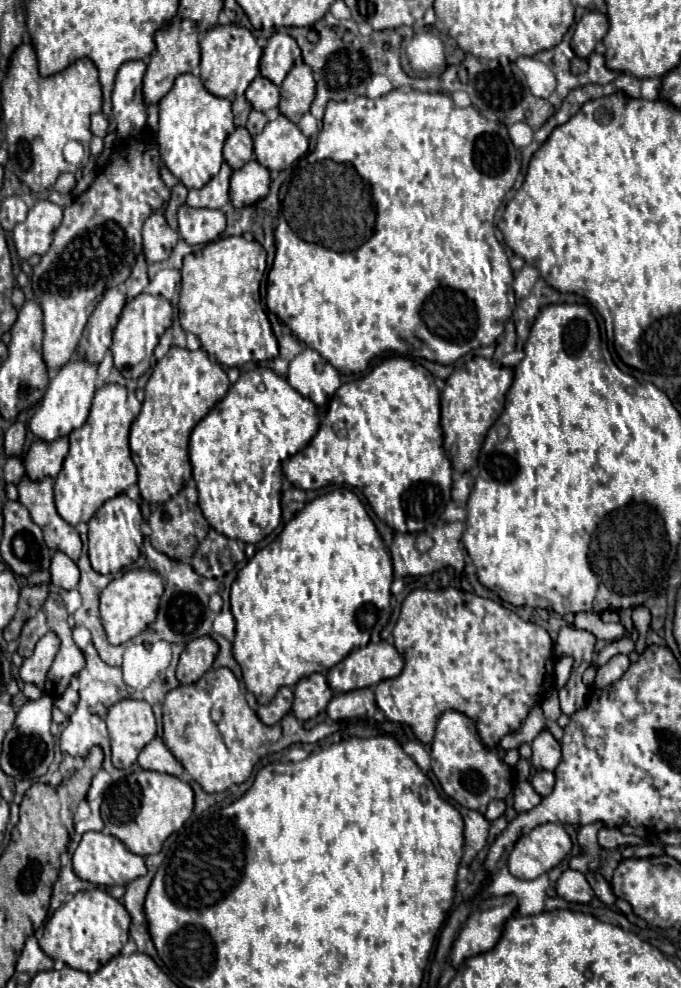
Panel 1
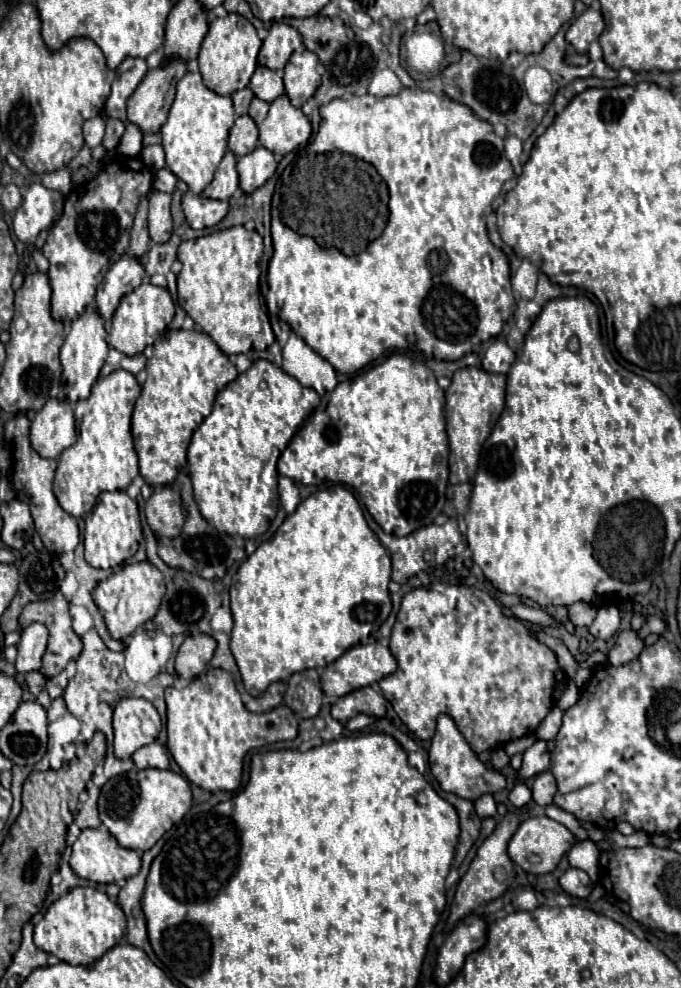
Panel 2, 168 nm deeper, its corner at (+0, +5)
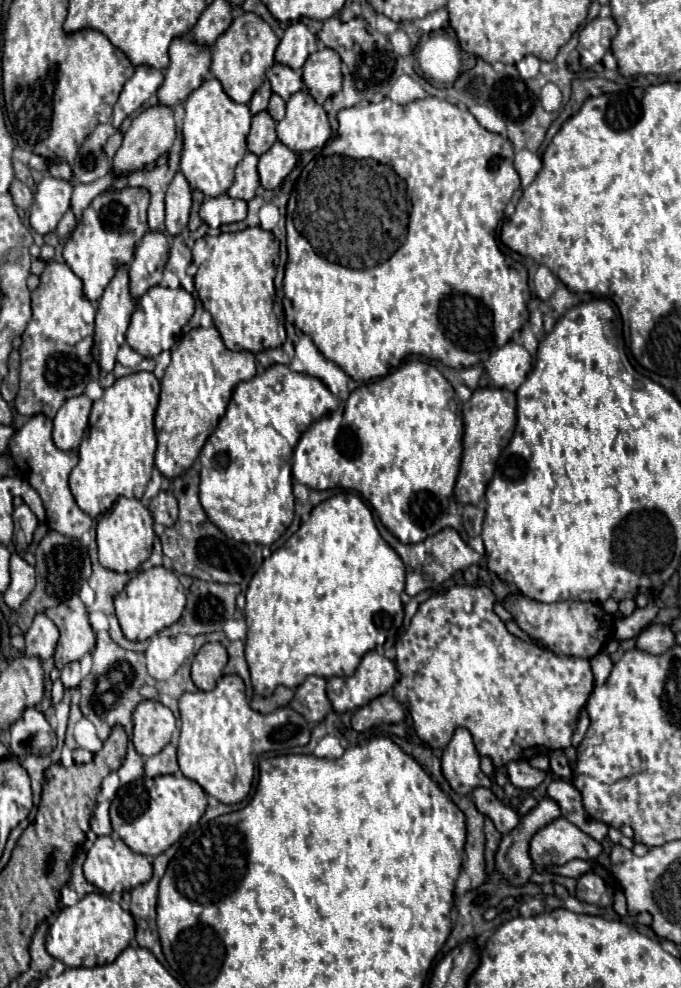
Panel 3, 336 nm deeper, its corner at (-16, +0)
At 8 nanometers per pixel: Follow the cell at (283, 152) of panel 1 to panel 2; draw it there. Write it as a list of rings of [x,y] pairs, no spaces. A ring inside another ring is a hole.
[[[280,95],[270,103],[268,117],[258,125],[260,145],[276,155],[286,155],[292,149],[307,145],[312,125],[302,109],[292,107],[288,95]]]

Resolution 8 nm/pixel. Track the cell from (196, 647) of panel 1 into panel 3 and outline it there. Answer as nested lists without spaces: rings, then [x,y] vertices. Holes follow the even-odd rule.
[[[220,642],[204,644],[192,662],[192,680],[200,690],[212,690],[228,662],[228,652]]]

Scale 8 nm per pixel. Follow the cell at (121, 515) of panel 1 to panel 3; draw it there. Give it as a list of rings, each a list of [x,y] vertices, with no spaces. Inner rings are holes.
[[[120,496],[114,502],[114,506],[98,518],[96,524],[100,564],[114,572],[134,572],[152,554],[152,542],[156,538],[152,526],[154,526],[152,514],[140,500]]]

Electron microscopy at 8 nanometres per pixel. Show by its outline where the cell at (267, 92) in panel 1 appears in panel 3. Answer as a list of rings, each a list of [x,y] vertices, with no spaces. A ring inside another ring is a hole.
[[[274,64],[266,72],[266,78],[268,78],[270,86],[272,86],[272,92],[278,94],[282,100],[288,100],[292,94],[302,90],[302,78],[288,66]]]

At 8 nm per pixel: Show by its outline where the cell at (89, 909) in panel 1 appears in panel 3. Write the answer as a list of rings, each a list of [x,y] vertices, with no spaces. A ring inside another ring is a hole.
[[[92,892],[86,894],[76,906],[62,908],[54,924],[50,926],[50,938],[46,938],[46,950],[68,968],[76,966],[102,966],[118,958],[118,954],[128,948],[134,938],[136,926],[130,912],[124,912],[118,902],[110,900],[104,894]]]

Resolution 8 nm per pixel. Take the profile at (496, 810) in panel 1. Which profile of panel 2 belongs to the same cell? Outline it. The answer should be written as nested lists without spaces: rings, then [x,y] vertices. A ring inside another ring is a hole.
[[[480,795],[480,799],[474,801],[474,809],[478,813],[478,817],[496,817],[496,801],[492,795]]]

